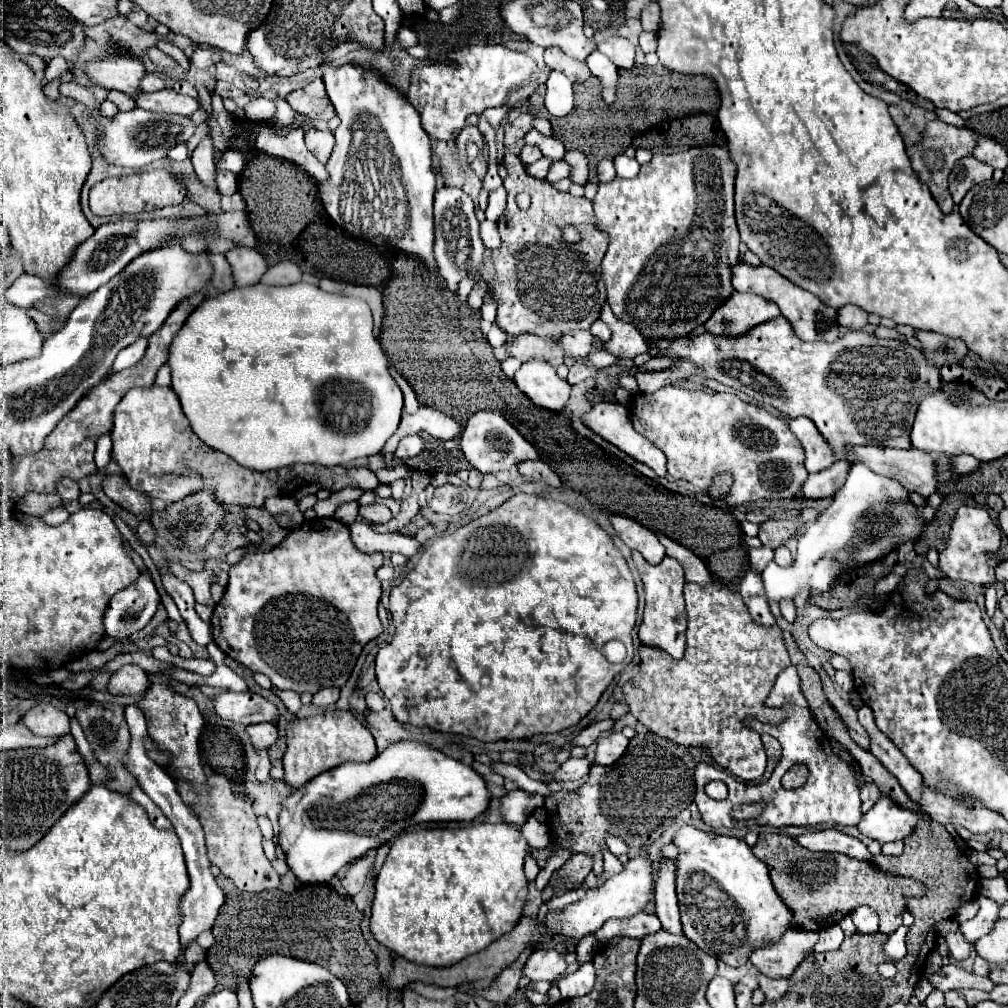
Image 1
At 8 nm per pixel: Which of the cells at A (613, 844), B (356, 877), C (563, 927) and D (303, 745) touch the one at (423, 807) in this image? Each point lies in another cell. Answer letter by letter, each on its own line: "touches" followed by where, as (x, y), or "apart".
A: apart
B: touches (361, 856)
C: apart
D: touches (333, 768)

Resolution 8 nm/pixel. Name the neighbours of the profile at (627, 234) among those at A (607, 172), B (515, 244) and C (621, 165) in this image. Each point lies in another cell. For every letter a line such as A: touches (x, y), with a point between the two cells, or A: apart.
A: touches (608, 181)
B: touches (605, 252)
C: touches (630, 177)

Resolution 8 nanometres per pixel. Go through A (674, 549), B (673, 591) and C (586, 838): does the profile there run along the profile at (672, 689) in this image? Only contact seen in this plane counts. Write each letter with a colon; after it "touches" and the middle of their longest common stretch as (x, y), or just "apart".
A: touches (698, 583)
B: touches (685, 632)
C: touches (678, 743)

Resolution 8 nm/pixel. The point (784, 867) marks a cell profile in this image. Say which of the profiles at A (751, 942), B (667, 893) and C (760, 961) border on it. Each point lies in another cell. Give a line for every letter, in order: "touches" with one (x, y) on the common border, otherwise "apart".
A: touches (773, 885)
B: apart
C: touches (807, 929)

